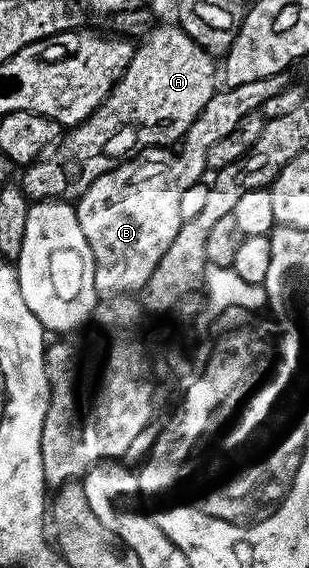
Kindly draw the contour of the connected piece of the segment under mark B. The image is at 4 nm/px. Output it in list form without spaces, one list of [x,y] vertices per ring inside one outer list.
[[[283,74],[271,75],[258,81],[246,81],[246,85],[217,90],[190,125],[182,142],[175,148],[176,152],[164,147],[153,147],[129,159],[127,163],[119,163],[114,170],[102,173],[102,177],[98,177],[98,181],[94,181],[94,185],[90,185],[90,189],[86,189],[86,193],[80,196],[75,204],[76,216],[78,225],[82,225],[82,233],[86,233],[90,253],[94,253],[94,285],[101,296],[111,297],[143,288],[146,277],[150,277],[154,265],[166,251],[166,245],[170,245],[170,241],[174,241],[178,233],[182,222],[178,213],[178,201],[182,201],[182,193],[186,193],[190,185],[205,178],[203,175],[208,167],[209,148],[229,135],[242,117],[252,111],[260,111],[263,103],[271,104],[276,94],[285,88],[284,78]]]

